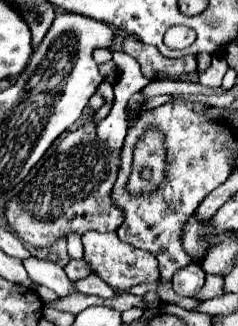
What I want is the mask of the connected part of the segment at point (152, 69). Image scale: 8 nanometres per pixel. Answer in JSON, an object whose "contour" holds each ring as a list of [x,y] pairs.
{"contour":[[[126,37],[124,53],[132,55],[140,63],[142,73],[148,79],[156,79],[158,75],[192,75],[196,71],[196,57],[184,55],[182,59],[166,59],[156,47],[144,45],[132,37]]]}

